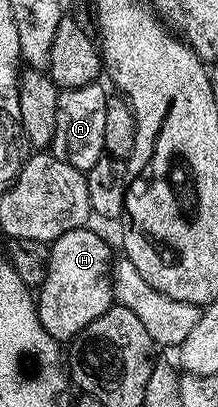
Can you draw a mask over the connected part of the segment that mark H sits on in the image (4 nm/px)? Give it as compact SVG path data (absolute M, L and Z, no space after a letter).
M92 226L76 227L63 237L59 237L49 248L49 268L47 277L41 283L39 290L36 292L37 312L39 321L47 333L58 341L72 341L76 339L78 333L87 329L95 317L103 317L109 307L114 306L113 297L113 265L115 254L109 248L109 243L97 231L92 231Z

